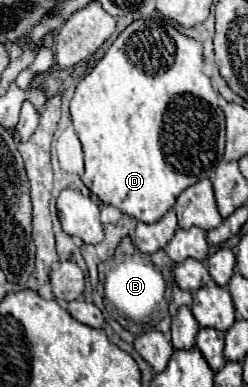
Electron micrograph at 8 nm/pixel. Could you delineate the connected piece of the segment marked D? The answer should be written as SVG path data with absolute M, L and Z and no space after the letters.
M164 18L136 20L114 40L114 44L108 48L104 58L100 62L96 62L96 66L78 82L74 98L70 102L70 114L72 114L74 130L82 142L82 148L84 148L86 172L82 174L82 182L86 184L86 188L94 196L100 198L100 202L116 206L124 214L128 214L140 222L154 224L174 206L174 202L182 190L186 190L188 186L196 184L202 178L208 178L210 170L222 162L222 156L224 156L224 112L218 106L218 96L210 86L210 78L202 72L202 64L204 64L202 44L180 34L168 20L164 20Z

